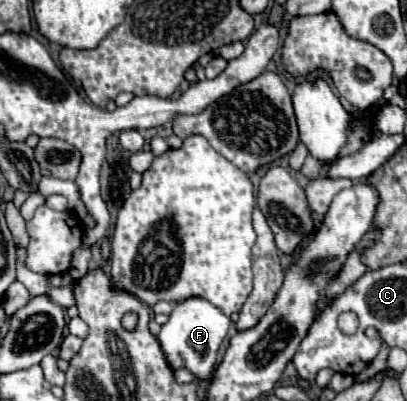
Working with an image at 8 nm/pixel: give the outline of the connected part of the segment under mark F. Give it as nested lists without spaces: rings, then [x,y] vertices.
[[[192,296],[192,298],[176,302],[176,306],[174,306],[174,310],[170,314],[170,320],[162,326],[162,330],[158,334],[160,346],[162,346],[170,366],[174,370],[184,366],[194,376],[210,380],[210,374],[212,374],[216,358],[218,358],[218,348],[220,348],[222,340],[228,334],[230,322],[232,320],[220,308],[210,304],[206,298]]]

